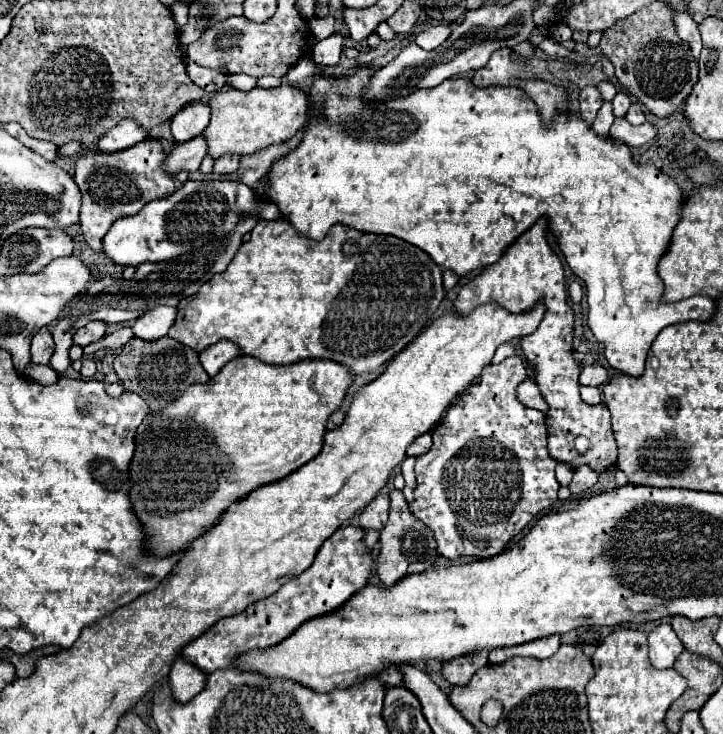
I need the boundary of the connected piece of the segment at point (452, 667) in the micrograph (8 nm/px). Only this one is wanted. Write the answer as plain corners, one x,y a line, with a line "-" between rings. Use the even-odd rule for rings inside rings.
485,649
481,651
473,651
473,653
467,653
467,655
459,655
459,657
453,657
449,661
443,663
443,677
453,685
453,687
467,687
471,677
483,667
489,663
487,659
487,653

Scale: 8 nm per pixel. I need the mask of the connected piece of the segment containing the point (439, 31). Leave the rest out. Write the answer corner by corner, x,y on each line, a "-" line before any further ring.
437,25
437,27
429,27
421,35
417,35
415,43
425,51
432,51
439,47
449,35
451,35
451,27

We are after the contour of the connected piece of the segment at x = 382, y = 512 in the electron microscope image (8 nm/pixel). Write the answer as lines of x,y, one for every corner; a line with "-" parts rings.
379,493
359,515
359,523
363,529
383,529
387,519
389,519
389,495
383,493

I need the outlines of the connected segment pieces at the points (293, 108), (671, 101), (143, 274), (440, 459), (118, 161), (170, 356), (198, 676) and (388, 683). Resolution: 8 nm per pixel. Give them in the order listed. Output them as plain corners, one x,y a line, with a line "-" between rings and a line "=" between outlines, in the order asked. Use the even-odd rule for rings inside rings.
283,81
283,85
273,89
255,87
247,93
237,89
221,91
217,93
217,97
209,101
209,107
211,107
211,123
203,131
203,135
209,145
209,155
217,159
225,153
239,153
239,155
257,153
269,145
291,139
307,121
309,97
303,89
=
655,1
631,17
617,21
603,33
599,43
603,57
615,65
619,85
657,117
673,115
697,81
697,61
691,55
691,47
675,33
675,25
671,25
669,17
671,9
675,9
671,3
=
247,215
243,217
235,231
209,241
207,245
203,245
197,251
185,253
183,257
171,259
171,261
157,261
157,263
143,263
137,267
135,275
131,279
115,279
115,277
103,277
95,283
91,283
79,299
75,299
61,315
61,319
53,325
53,341
55,341
55,353
49,361
51,369
57,375
65,375
71,367
71,359
69,359
69,349
73,347
73,335
85,327
89,321
103,321
103,323
129,323
135,321
137,317
141,317
143,313
147,313
147,309
153,309
157,305
171,305
177,307
181,299
193,295
199,291
199,287
203,283
207,283
213,275
221,273
227,269
227,265
231,263
231,259
235,257
237,249
243,243
243,235
247,235
255,225
257,225
259,217
257,215
=
517,355
507,357
497,365
487,365
479,381
467,387
451,403
443,421
431,431
431,449
417,457
417,489
415,501
409,503
409,509
435,533
437,551
447,559
489,559
503,553
509,541
521,533
537,513
557,503
557,461
553,461
547,451
545,415
541,411
527,409
515,397
515,385
525,379
527,369
=
145,139
115,153
103,153
99,149
81,151
75,163
73,179
83,195
79,225
87,245
93,251
103,253
103,237
113,221
119,217
135,215
151,199
161,199
175,191
175,177
163,169
165,157
167,151
157,139
=
133,337
117,355
113,361
115,373
119,375
123,387
131,393
137,393
141,399
147,401
151,411
159,411
171,401
179,397
185,387
195,383
207,383
209,375
199,363
199,357
193,349
187,349
179,345
171,337
163,337
159,341
143,341
=
179,655
171,667
169,683
171,683
173,697
179,703
187,703
189,699
193,699
197,693
201,693
205,689
207,675
=
385,667
381,673
377,673
377,677
381,679
381,683
385,687
399,687
403,685
403,677
395,667

